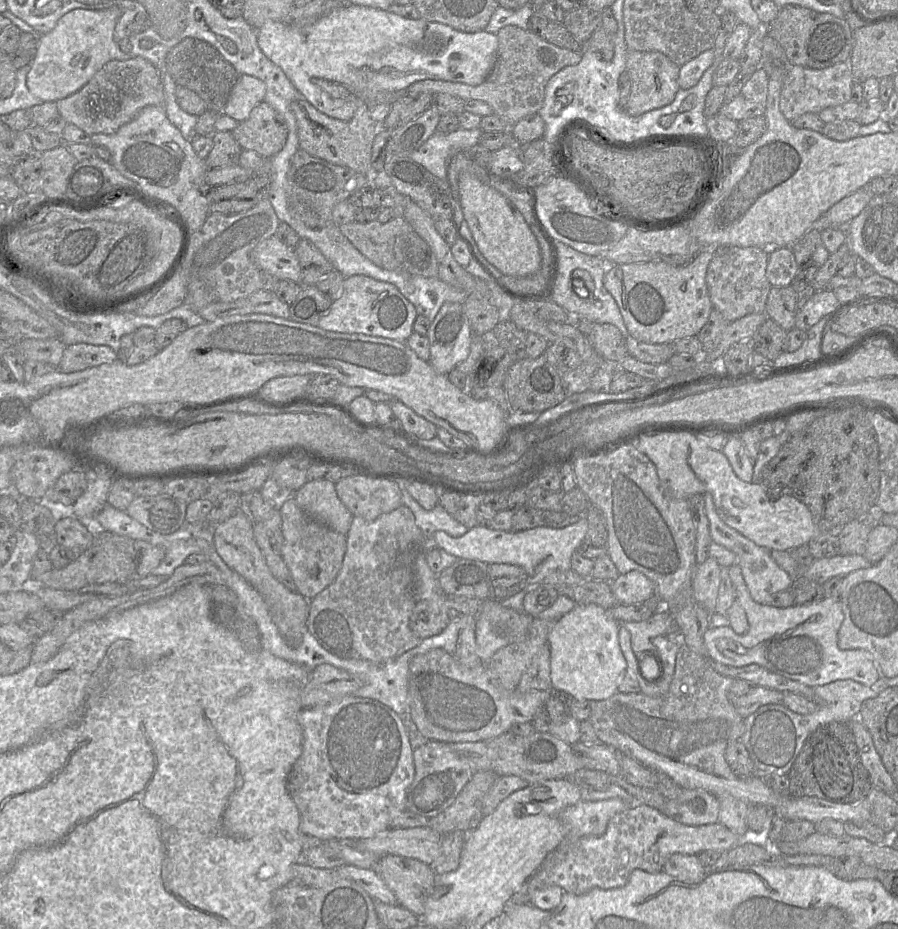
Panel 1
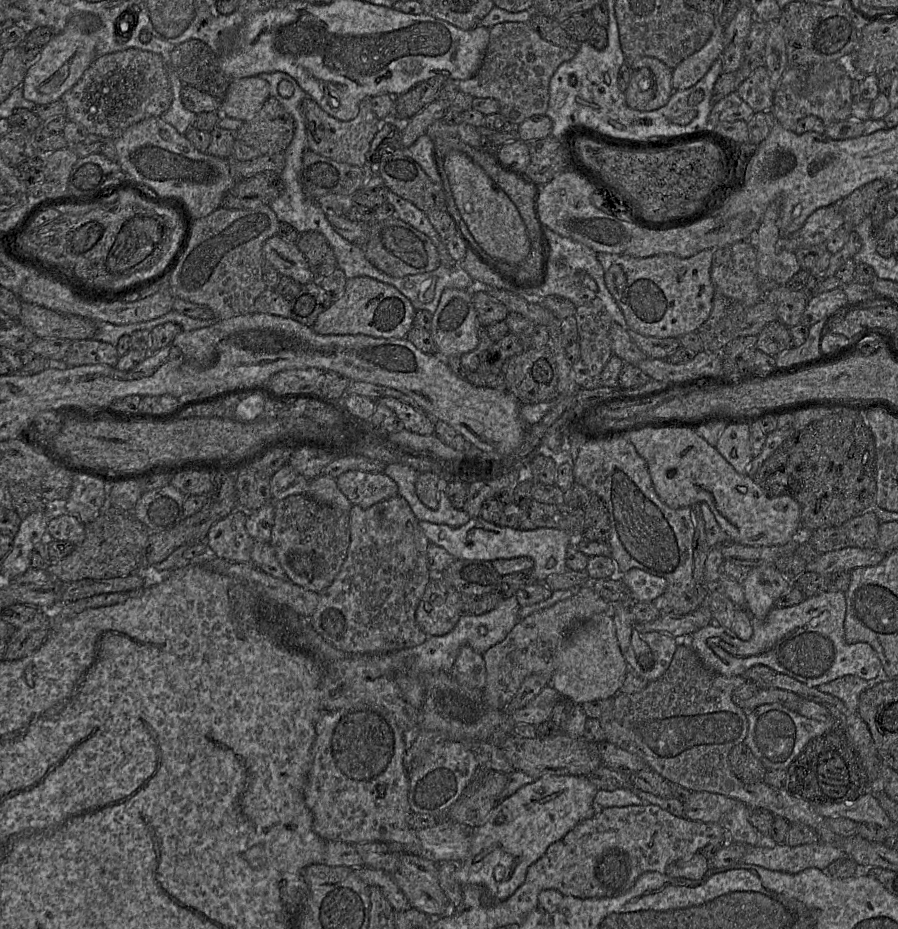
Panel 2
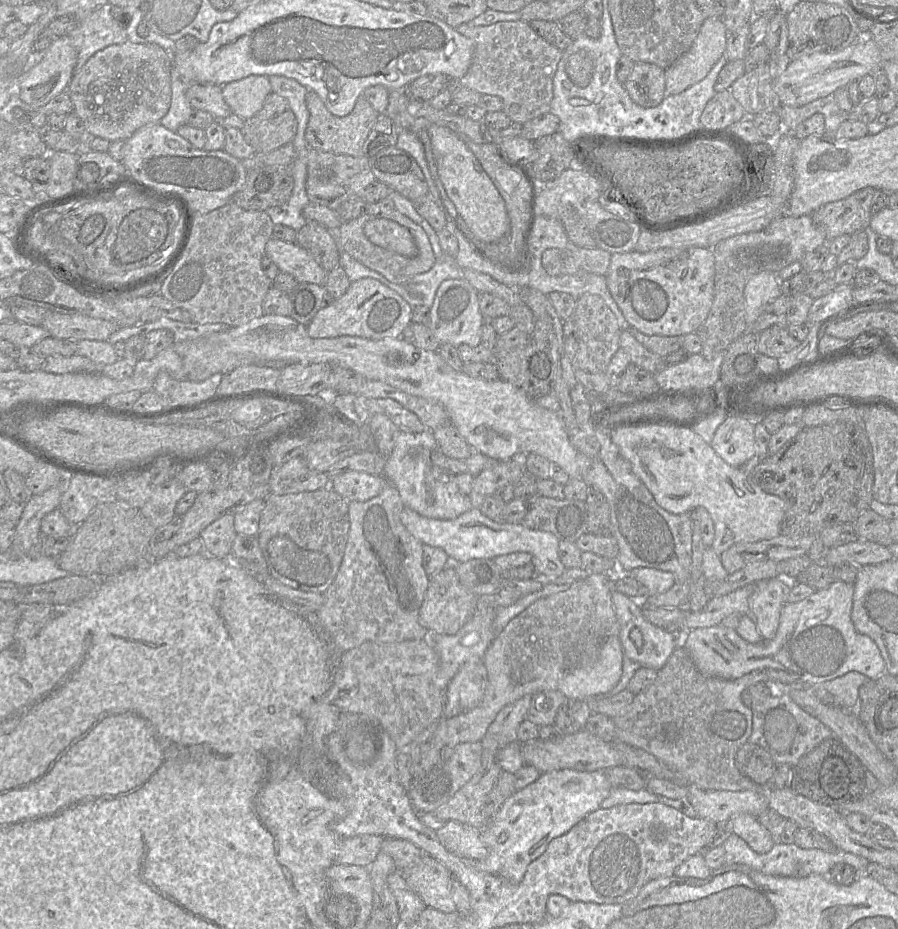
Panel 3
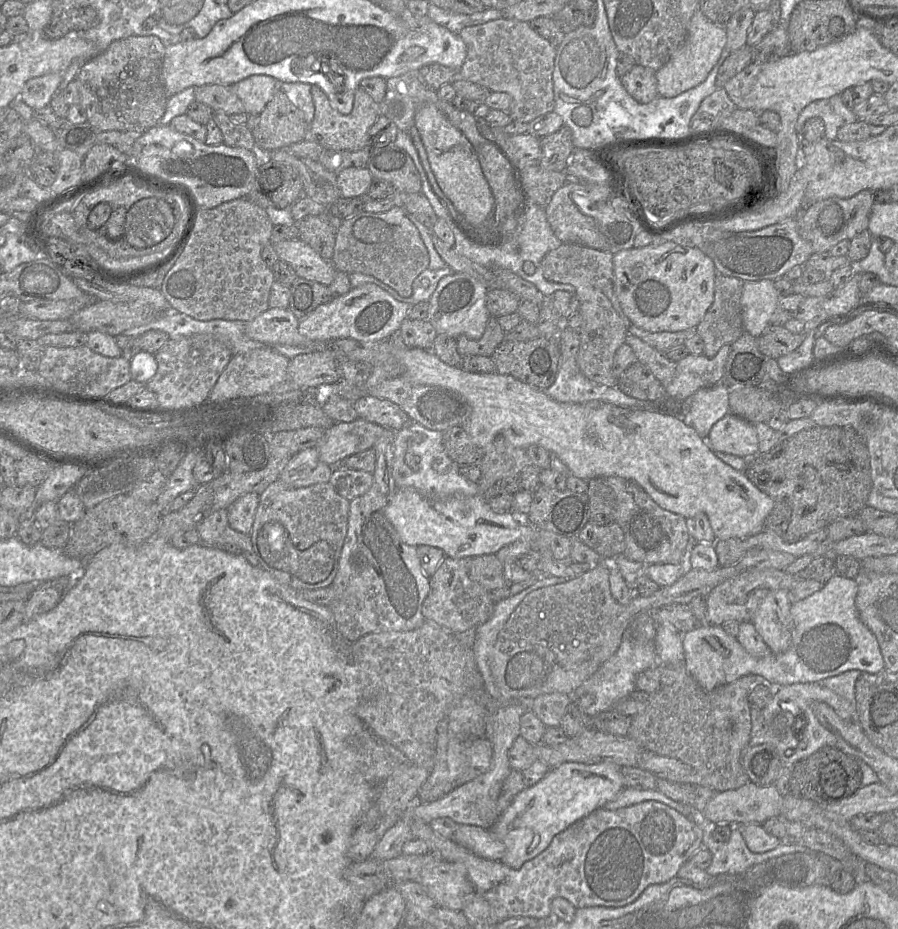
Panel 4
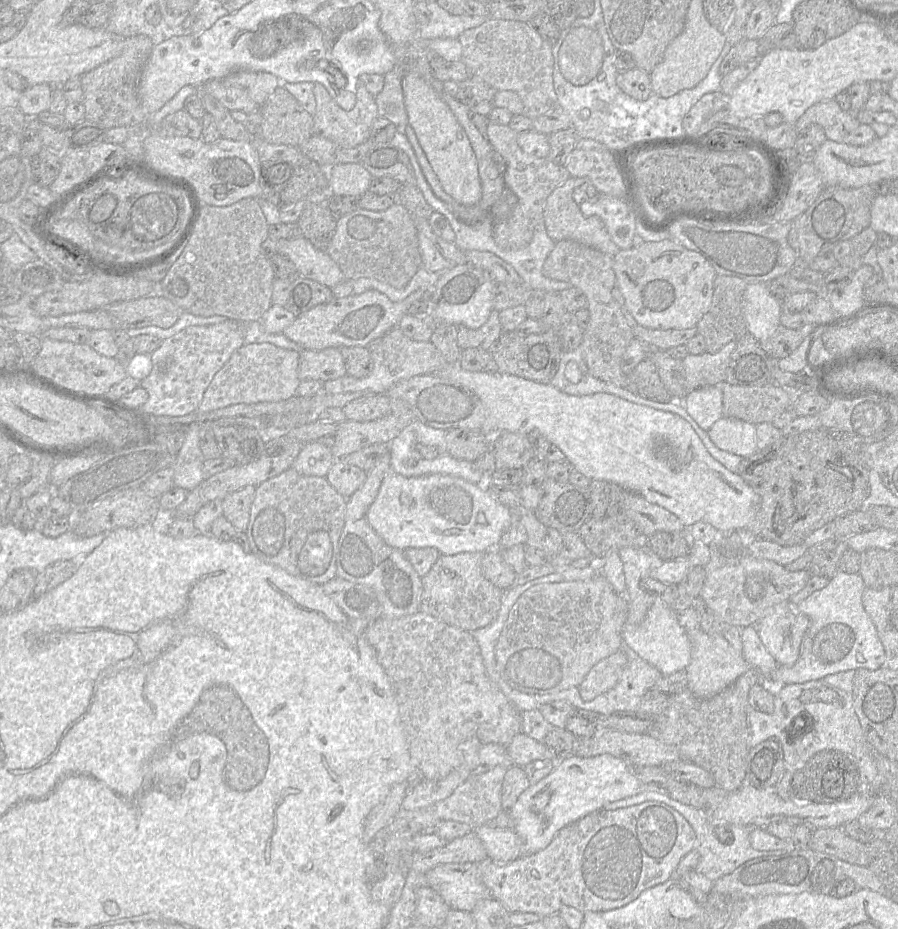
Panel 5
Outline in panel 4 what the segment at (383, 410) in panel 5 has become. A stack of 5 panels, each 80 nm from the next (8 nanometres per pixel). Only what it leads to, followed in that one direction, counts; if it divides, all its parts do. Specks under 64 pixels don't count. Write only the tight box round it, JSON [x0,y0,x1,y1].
[353,395,410,431]

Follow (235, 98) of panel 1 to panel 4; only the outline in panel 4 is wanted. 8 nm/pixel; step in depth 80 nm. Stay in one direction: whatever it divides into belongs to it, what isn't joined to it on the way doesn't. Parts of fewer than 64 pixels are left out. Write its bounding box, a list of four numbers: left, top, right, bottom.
[232,75,279,115]

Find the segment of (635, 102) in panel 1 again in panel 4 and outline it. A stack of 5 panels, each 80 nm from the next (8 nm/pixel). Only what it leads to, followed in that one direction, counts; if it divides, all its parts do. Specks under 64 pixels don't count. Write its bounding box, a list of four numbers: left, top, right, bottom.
[620,64,659,104]

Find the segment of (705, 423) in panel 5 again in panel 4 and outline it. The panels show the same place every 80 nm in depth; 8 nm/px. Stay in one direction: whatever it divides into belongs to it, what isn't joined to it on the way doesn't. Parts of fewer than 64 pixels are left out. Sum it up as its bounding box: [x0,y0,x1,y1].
[685,383,730,439]

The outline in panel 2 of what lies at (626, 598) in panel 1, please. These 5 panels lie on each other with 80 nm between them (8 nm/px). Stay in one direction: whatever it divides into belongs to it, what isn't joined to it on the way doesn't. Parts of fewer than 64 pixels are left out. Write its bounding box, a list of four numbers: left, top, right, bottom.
[621,568,667,602]

